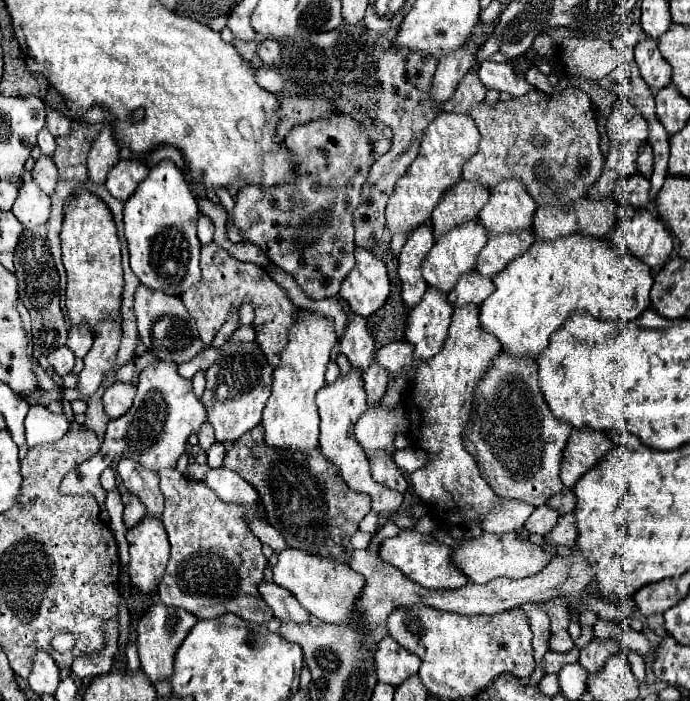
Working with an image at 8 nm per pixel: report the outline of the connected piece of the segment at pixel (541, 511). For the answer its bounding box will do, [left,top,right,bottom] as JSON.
[523,506,559,536]

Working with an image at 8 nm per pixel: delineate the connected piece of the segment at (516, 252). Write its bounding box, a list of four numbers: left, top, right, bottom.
[475,230,535,278]

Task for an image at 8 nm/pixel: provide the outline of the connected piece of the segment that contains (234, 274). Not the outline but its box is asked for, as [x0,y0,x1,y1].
[181,241,301,368]

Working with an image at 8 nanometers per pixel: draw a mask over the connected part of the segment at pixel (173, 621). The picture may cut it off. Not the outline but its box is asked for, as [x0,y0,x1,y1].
[137,604,197,684]

